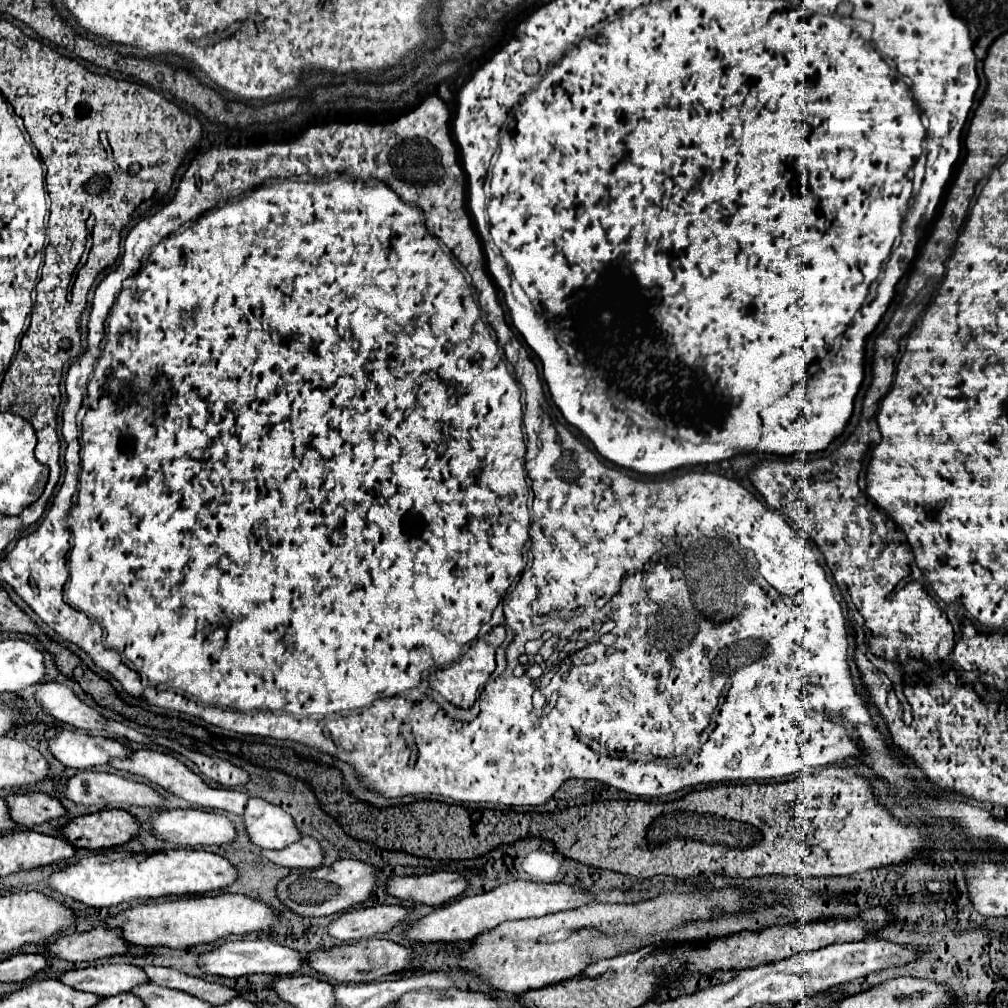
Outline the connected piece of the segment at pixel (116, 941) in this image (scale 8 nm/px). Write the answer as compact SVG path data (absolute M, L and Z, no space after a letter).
M94 928L58 938L50 952L74 964L96 964L104 958L126 954L130 944L120 936L120 928Z

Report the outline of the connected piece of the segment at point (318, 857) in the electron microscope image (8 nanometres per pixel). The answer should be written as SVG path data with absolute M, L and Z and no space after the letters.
M302 838L296 844L286 846L284 850L264 850L264 856L278 866L296 870L320 868L324 862L322 844L316 838Z

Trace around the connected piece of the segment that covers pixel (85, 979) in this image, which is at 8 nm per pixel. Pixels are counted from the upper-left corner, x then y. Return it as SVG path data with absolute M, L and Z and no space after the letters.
M98 964L70 970L60 980L76 990L94 992L98 996L116 996L150 982L144 968L132 964Z

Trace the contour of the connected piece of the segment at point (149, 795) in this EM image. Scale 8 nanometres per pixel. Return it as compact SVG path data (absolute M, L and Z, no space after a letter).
M82 770L78 774L74 774L68 784L66 784L66 798L70 798L76 804L96 804L96 806L106 806L106 804L126 804L126 806L148 806L148 808L162 808L164 806L164 798L150 788L144 782L132 782L124 776L118 774L110 774L110 772L96 772L96 770Z

